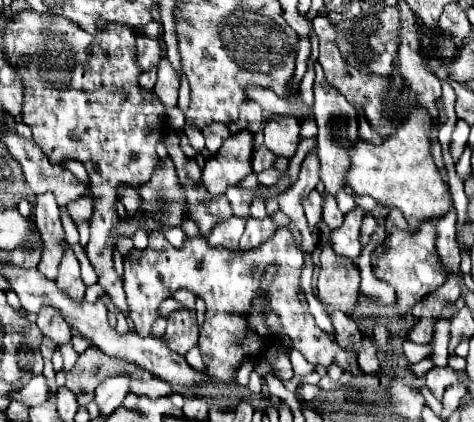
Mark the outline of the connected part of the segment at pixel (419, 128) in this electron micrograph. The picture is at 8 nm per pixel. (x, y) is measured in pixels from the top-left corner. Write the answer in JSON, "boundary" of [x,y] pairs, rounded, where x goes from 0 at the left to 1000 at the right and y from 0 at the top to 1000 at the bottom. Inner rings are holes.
{"boundary":[[[878,256],[857,270],[854,289],[846,284],[833,315],[804,320],[804,344],[753,334],[736,353],[741,396],[728,415],[728,438],[749,462],[778,462],[804,486],[842,495],[871,543],[880,543],[897,519],[922,519],[926,509],[939,509],[943,491],[951,486],[951,462],[926,424],[926,405],[918,405],[918,386],[905,363],[903,322],[916,301],[897,282],[907,282],[901,263]],[[878,277],[892,284],[876,294],[863,287]]]}

